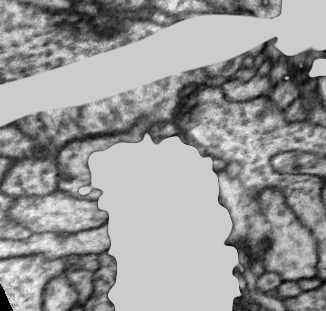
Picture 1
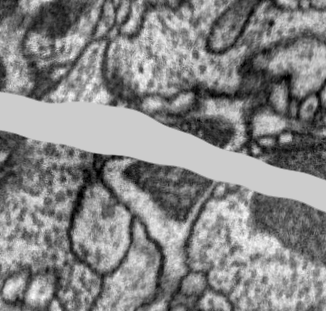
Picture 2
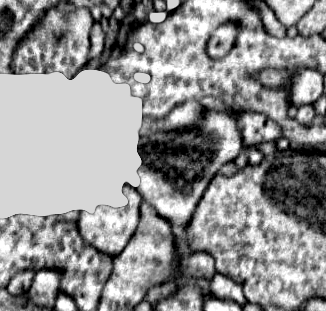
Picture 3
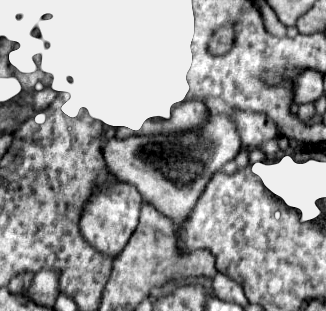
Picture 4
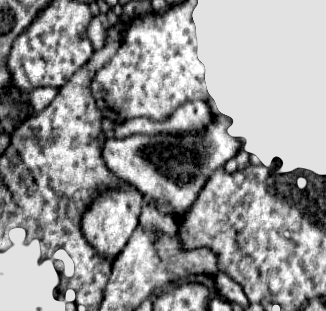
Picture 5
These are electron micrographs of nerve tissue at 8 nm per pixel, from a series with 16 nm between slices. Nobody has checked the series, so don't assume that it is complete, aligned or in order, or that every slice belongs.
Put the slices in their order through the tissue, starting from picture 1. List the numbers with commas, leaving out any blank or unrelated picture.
1, 2, 3, 4, 5

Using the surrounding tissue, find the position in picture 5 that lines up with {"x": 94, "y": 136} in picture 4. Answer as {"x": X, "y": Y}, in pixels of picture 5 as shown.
{"x": 94, "y": 136}

